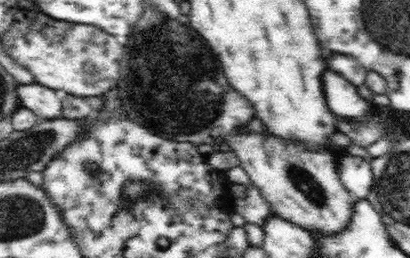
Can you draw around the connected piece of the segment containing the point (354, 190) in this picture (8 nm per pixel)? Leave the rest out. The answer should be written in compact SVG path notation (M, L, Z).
M345 155L337 161L337 171L341 183L354 200L366 199L373 184L371 163L364 158Z

